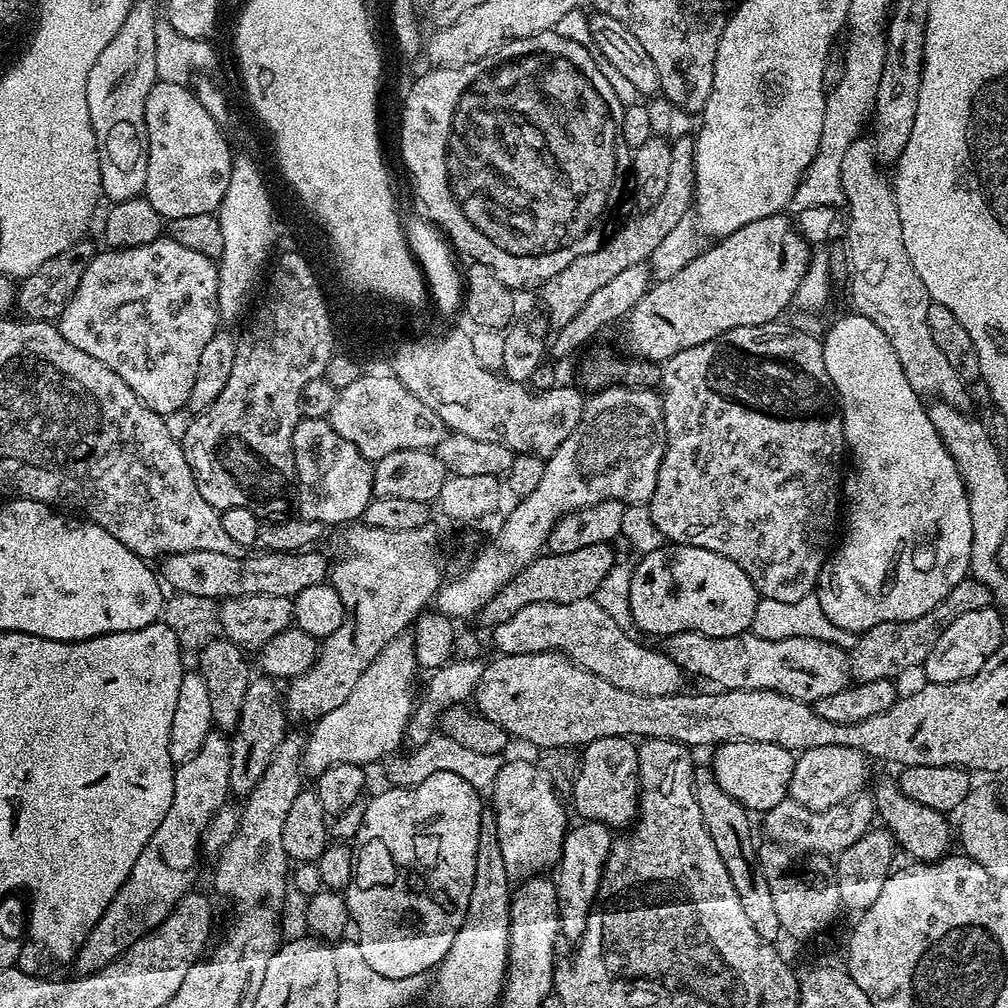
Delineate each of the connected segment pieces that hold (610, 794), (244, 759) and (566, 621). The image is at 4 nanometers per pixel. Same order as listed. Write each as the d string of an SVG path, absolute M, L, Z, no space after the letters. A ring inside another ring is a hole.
M626 736L598 738L583 745L570 797L581 821L593 820L613 830L624 830L637 819L640 775L636 749L637 745Z
M272 678L253 679L249 683L246 690L246 698L242 698L242 710L240 717L236 723L236 731L231 733L230 743L232 753L230 754L230 786L229 793L233 797L246 798L254 790L254 786L258 786L258 782L262 782L262 774L266 774L266 766L270 766L270 762L276 753L276 747L284 741L286 735L286 727L284 728L284 720L286 721L286 713L282 703L282 692L278 687L277 681Z
M595 598L579 600L578 602L534 602L532 606L522 606L512 618L506 618L506 622L495 625L492 640L496 643L496 652L505 656L514 654L530 654L531 652L562 652L571 658L578 666L598 674L598 678L606 678L614 686L622 690L630 690L634 694L646 694L647 696L672 696L685 687L686 673L683 668L677 666L668 657L667 652L647 648L639 644L632 636L624 633L625 629Z

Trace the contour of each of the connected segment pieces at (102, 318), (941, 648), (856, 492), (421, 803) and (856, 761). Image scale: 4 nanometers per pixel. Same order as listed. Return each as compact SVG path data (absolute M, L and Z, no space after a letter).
M167 238L146 242L146 246L97 251L78 282L78 290L74 290L62 310L58 321L60 333L70 346L78 346L90 358L98 358L102 366L110 366L150 410L165 418L171 417L171 412L192 400L198 358L202 358L206 342L221 327L219 273L217 261Z
M993 606L982 610L973 610L967 614L962 614L962 618L954 618L942 634L938 634L938 642L934 642L934 650L925 658L922 665L924 680L930 684L949 684L950 682L962 682L982 666L986 666L986 658L994 654L1001 644L1005 643L1004 620L1001 609Z
M849 314L829 326L828 333L822 336L822 343L826 374L830 374L834 395L840 406L840 415L844 417L844 442L850 453L850 464L853 464L856 469L849 476L847 473L842 484L842 496L846 501L846 516L848 512L848 529L844 532L844 541L841 542L840 549L838 549L838 544L835 551L824 561L820 577L816 579L814 594L818 598L826 618L830 618L830 622L834 622L834 626L859 634L875 624L918 618L922 614L934 610L934 606L938 606L938 602L942 602L942 598L946 598L946 594L950 594L950 590L954 590L954 586L958 586L958 582L965 580L969 575L966 559L966 508L963 503L952 504L952 480L954 484L952 455L948 453L948 448L942 442L938 430L934 430L928 417L925 401L920 401L923 400L921 393L915 392L910 386L910 382L906 382L902 362L898 362L898 354L894 354L894 346L890 346L890 338L886 334L882 334L882 330L878 330L878 326L874 326L874 322L870 322L870 318Z
M440 772L430 774L422 782L412 787L388 786L385 792L380 792L372 801L364 804L362 824L358 826L354 837L354 847L351 849L352 880L346 889L348 915L351 923L356 924L355 935L362 950L362 958L378 974L386 974L386 978L410 978L431 973L446 958L446 950L454 943L454 934L462 926L466 918L466 910L470 902L470 890L474 890L474 866L478 854L478 834L480 833L480 814L482 805L478 797L478 789L458 774Z
M814 746L796 756L796 765L790 774L788 795L810 810L826 810L850 800L861 791L869 761L850 746Z

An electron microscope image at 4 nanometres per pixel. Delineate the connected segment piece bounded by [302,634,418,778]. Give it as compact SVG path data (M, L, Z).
M402 634L386 645L366 670L362 670L362 678L358 678L354 690L350 690L346 702L311 725L312 733L307 733L304 741L303 771L315 778L330 766L369 766L375 760L391 757L399 749L396 747L406 740L408 719L412 717L414 707L412 683L416 680L416 672L416 644L411 635Z

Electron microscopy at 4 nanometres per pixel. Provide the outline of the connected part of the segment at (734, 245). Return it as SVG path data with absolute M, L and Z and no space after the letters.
M777 214L746 222L746 226L717 239L709 248L707 245L689 264L682 266L678 274L656 280L623 321L624 340L636 355L633 357L644 362L663 362L674 358L674 354L682 354L682 350L690 350L690 346L702 346L702 342L718 338L718 334L726 334L726 330L779 321L788 304L790 308L795 301L796 291L813 255L813 249L791 215Z

